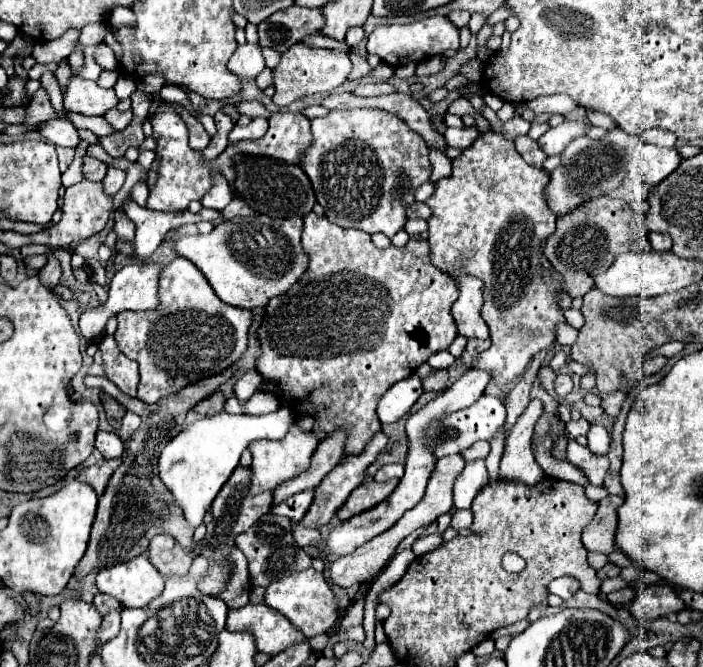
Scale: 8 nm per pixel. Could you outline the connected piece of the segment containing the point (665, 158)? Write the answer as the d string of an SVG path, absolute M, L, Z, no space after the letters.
M640 141L628 159L628 179L640 179L650 187L666 179L678 165L682 157L676 149L664 149Z

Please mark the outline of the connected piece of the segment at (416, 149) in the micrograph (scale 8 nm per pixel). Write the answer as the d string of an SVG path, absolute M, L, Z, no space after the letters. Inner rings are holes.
M364 107L348 111L330 111L326 117L312 119L312 143L304 149L300 165L312 181L318 203L324 207L324 215L330 223L340 227L354 227L366 233L384 233L392 237L404 229L408 217L406 209L416 201L416 189L426 183L432 175L432 163L428 157L430 149L424 139L408 127L406 121L384 109Z

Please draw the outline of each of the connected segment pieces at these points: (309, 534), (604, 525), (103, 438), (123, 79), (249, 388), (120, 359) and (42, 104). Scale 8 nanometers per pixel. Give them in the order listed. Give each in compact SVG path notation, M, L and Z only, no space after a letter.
M292 523L292 535L300 547L314 547L320 541L320 531L304 527L302 523Z
M608 495L598 503L598 511L594 519L582 531L582 543L586 551L610 555L618 549L614 535L618 529L618 507L622 503L624 499L616 495Z
M98 431L96 433L96 449L106 457L106 459L114 459L120 457L124 451L122 439L116 433L108 433L108 431Z
M120 75L118 83L114 85L114 91L116 91L116 95L120 99L128 99L136 91L136 81L132 77L128 77L128 75Z
M246 371L244 375L240 375L238 383L234 385L234 395L240 403L246 403L262 385L262 377L258 371Z
M104 337L98 347L104 357L106 377L114 385L118 385L126 395L134 397L138 387L138 363L120 353L114 337Z
M40 87L36 93L36 99L30 101L28 105L28 117L26 117L26 125L36 125L40 121L48 121L49 119L69 120L69 113L64 110L62 114L57 114L51 106L50 98L46 95L46 91Z

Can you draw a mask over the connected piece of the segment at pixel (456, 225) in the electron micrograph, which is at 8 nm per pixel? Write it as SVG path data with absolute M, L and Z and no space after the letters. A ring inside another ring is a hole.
M494 131L480 133L478 139L464 151L464 155L452 161L452 167L452 175L440 179L436 183L434 195L426 201L432 209L432 217L428 221L430 259L440 271L448 275L458 271L458 275L474 275L484 281L482 317L490 327L492 347L474 357L472 369L486 371L494 385L504 387L524 373L534 353L550 347L550 343L556 339L554 325L564 321L562 309L556 305L560 277L552 271L548 259L542 253L542 243L546 243L546 237L552 235L556 227L556 215L548 207L544 195L550 177L548 173L528 165L516 151L514 141L508 141L504 135ZM518 325L526 327L526 335L514 335L508 331L510 327Z

